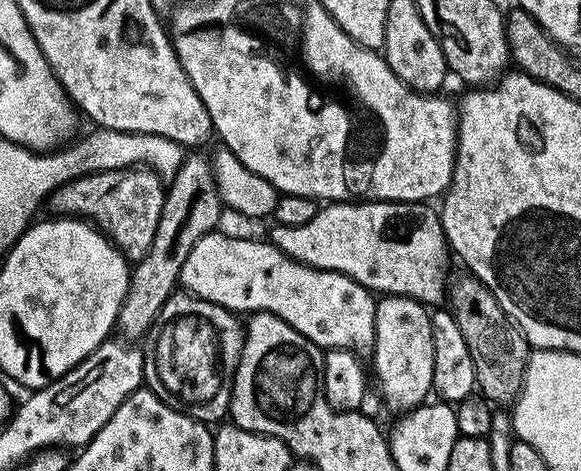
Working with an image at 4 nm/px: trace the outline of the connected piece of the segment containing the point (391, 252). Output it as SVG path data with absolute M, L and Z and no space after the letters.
M341 201L338 203L327 203L320 208L309 223L304 223L301 227L285 227L275 225L270 230L269 237L273 244L285 255L303 265L312 265L315 269L328 269L334 273L343 273L346 277L351 277L359 285L364 285L375 295L398 295L401 297L412 297L415 301L422 301L428 307L434 307L448 300L449 276L447 277L447 257L449 258L449 246L447 236L443 234L443 223L438 212L431 210L430 204L421 201Z

